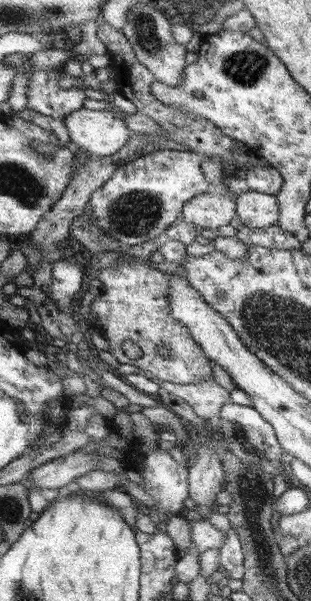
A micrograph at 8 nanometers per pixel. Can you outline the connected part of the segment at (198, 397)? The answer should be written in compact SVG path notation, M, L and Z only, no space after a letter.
M140 371L150 381L158 383L167 393L183 399L199 417L206 420L217 422L222 407L230 402L230 391L222 387L213 376L202 378L188 385L180 385L171 381L162 381L149 371Z

